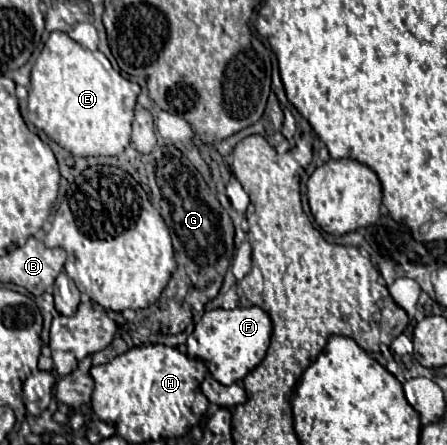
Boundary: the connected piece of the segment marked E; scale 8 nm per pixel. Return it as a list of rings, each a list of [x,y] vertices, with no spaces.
[[[53,31],[31,69],[29,121],[75,157],[121,155],[131,139],[131,123],[137,95],[139,85],[123,79],[119,72],[111,67],[109,59],[103,53],[85,49],[63,31]]]

